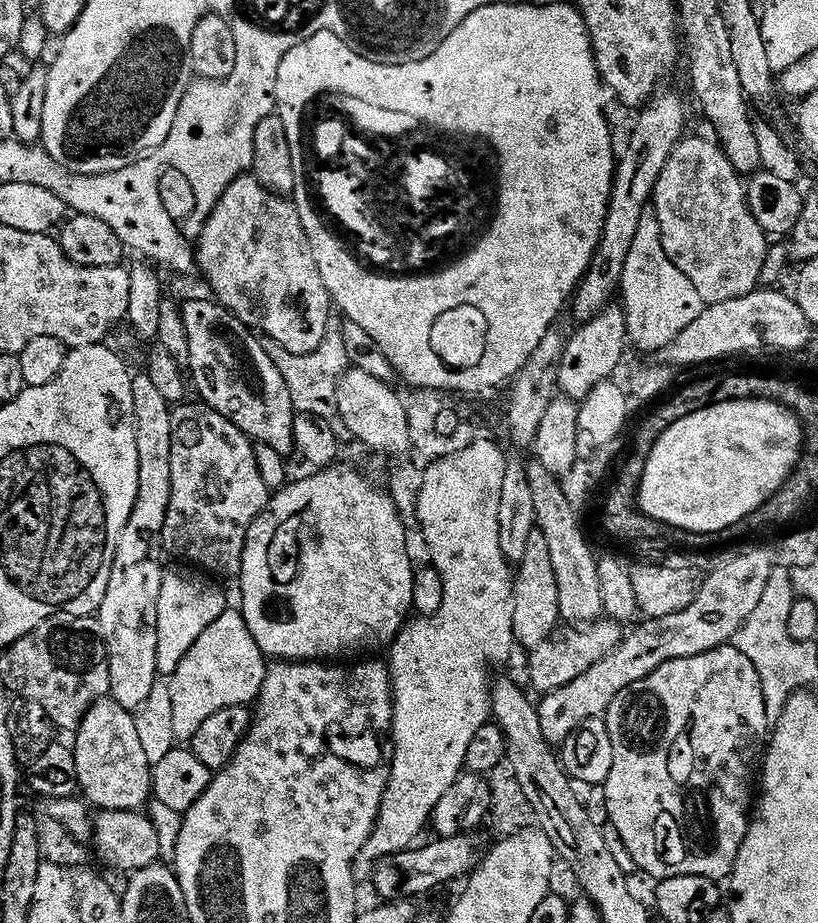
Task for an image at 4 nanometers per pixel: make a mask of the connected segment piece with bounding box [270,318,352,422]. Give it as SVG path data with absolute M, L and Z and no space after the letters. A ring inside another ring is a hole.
M334 318L329 321L326 334L319 343L318 350L308 355L294 355L288 348L275 345L270 358L278 366L279 377L287 384L287 395L291 398L292 407L297 413L306 413L320 419L333 421L339 417L337 390L340 379L351 367L348 342L343 324Z

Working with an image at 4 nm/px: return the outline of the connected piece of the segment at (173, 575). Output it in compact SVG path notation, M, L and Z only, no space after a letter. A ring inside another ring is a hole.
M196 570L188 571L192 572L165 571L162 578L162 590L158 594L158 666L156 671L164 678L171 678L175 674L182 658L186 658L190 646L194 646L194 642L202 638L206 629L214 622L218 622L218 618L222 618L222 614L230 608L227 594L216 585L219 583L215 579Z

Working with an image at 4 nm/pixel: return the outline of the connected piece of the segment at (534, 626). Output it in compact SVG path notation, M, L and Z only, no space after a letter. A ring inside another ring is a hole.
M537 526L528 537L525 554L520 564L519 572L514 580L513 600L515 602L515 641L526 646L525 649L536 648L549 639L557 631L561 621L560 591L557 586L557 574L550 556L550 546L546 536Z

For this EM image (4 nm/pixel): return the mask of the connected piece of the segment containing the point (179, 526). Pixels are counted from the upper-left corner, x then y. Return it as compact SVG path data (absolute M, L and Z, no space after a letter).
M184 402L173 411L172 445L170 446L170 482L172 483L172 493L170 494L170 504L164 522L164 534L162 537L163 547L167 549L167 551L169 548L178 559L189 560L189 562L192 563L189 565L195 566L197 569L203 570L205 573L211 574L213 577L239 577L240 567L242 566L242 554L244 553L244 547L246 546L248 531L253 522L258 518L258 514L262 514L262 510L267 506L270 499L270 491L266 486L266 482L263 481L262 474L259 472L256 454L257 449L254 447L253 441L245 436L242 429L240 429L233 420L228 420L222 414L216 413L215 410L208 407L207 404L203 402L196 402L196 404Z

